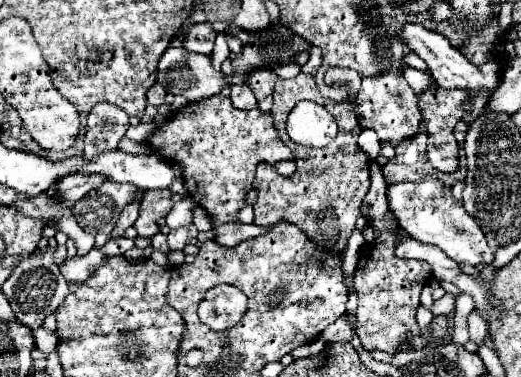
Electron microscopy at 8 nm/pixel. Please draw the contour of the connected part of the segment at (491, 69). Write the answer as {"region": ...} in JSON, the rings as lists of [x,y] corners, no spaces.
{"region":[[[404,24],[402,30],[398,30],[398,36],[408,44],[410,50],[414,50],[430,68],[430,74],[434,76],[434,80],[442,86],[442,88],[462,88],[468,90],[470,96],[474,96],[474,92],[478,90],[496,90],[496,86],[500,84],[500,64],[498,62],[486,62],[482,66],[474,66],[472,62],[468,62],[458,48],[454,48],[448,38],[444,38],[438,32],[426,30],[422,24]]]}

